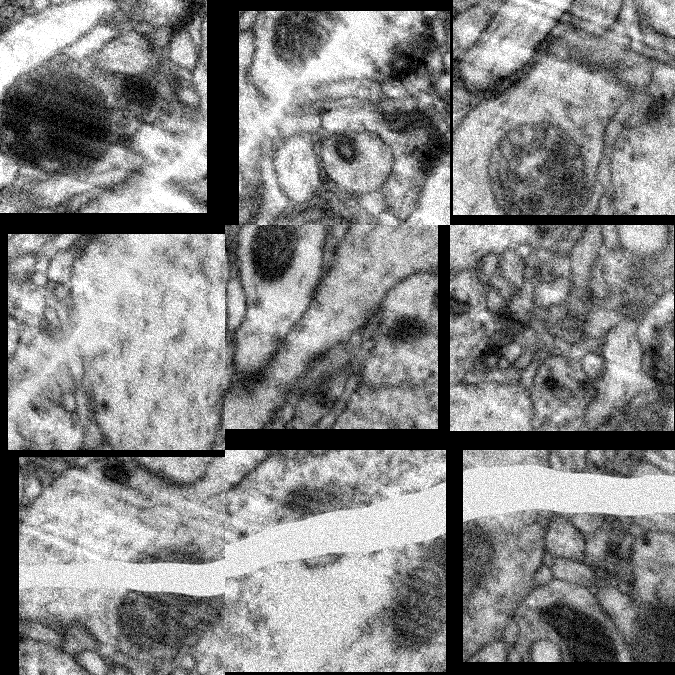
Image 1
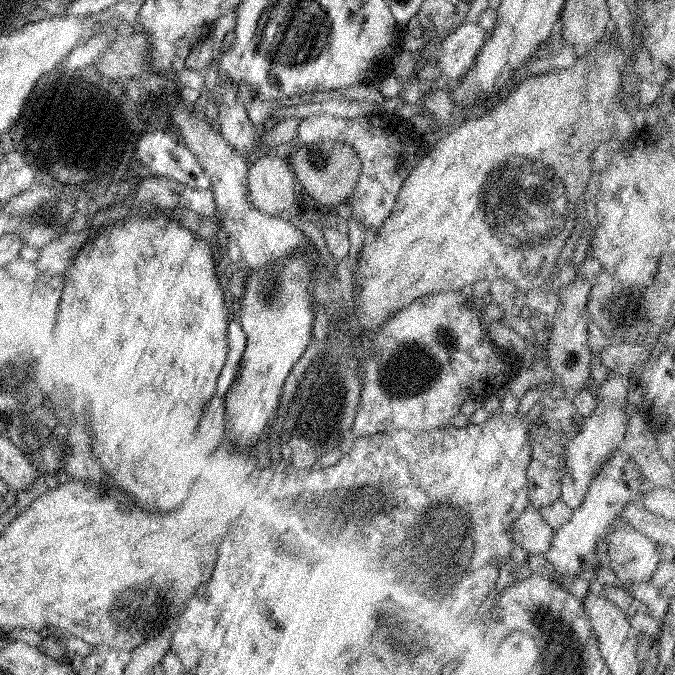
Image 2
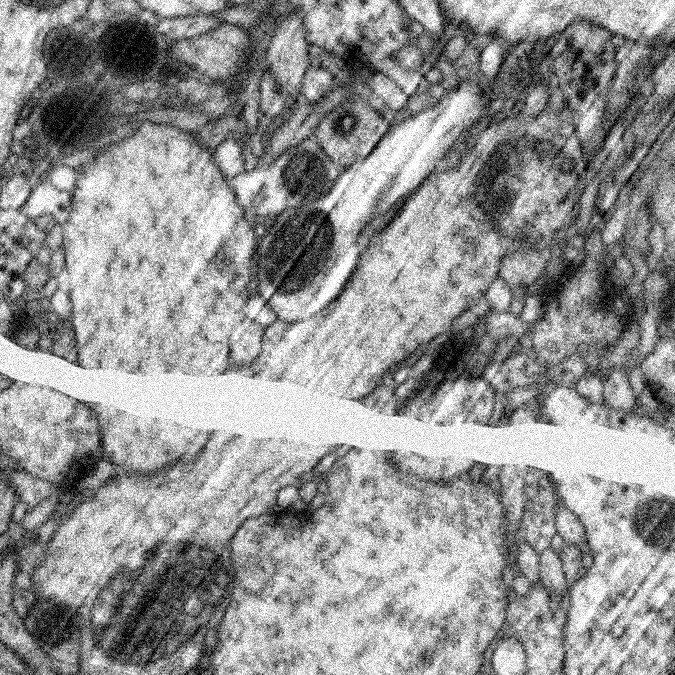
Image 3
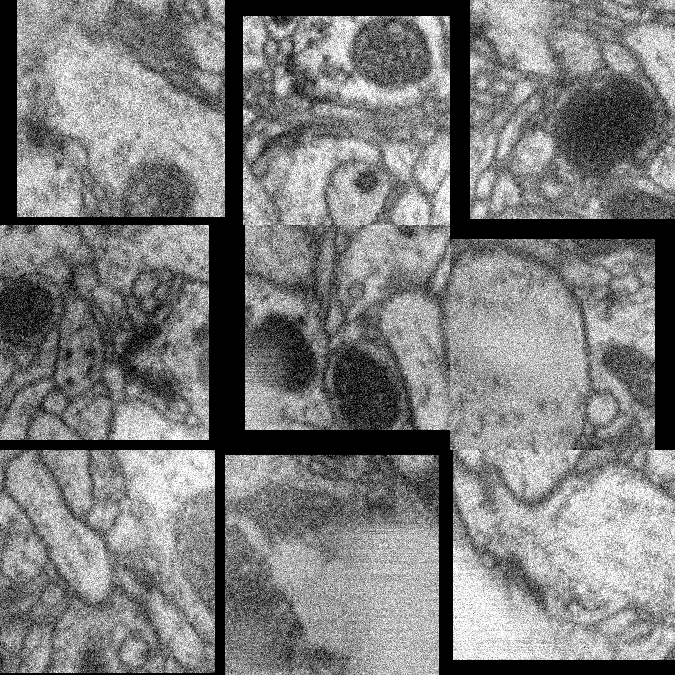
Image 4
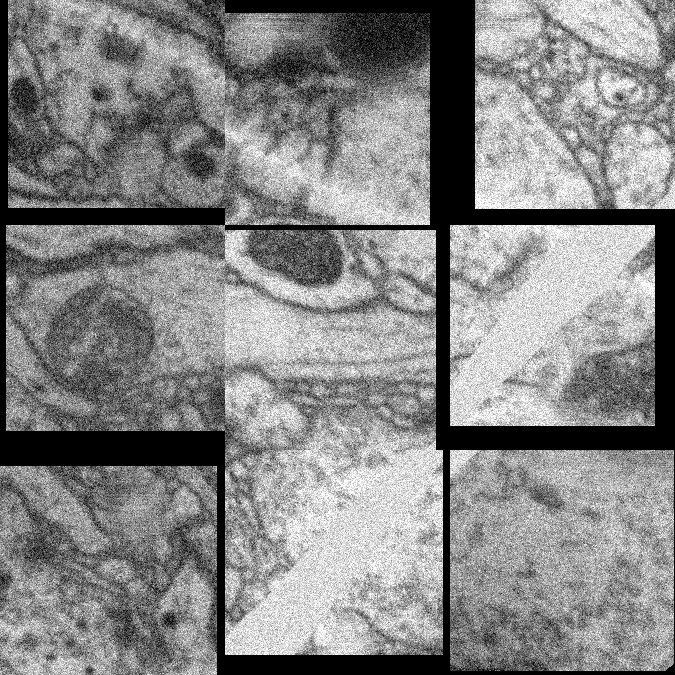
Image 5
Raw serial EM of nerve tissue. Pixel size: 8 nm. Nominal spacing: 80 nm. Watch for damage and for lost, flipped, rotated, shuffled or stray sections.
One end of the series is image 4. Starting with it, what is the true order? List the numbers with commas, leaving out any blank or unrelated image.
4, 2, 1, 5, 3

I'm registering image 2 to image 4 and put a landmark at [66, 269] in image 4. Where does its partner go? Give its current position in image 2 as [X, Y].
[583, 272]

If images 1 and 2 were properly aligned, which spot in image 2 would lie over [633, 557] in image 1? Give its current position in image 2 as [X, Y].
[605, 553]

